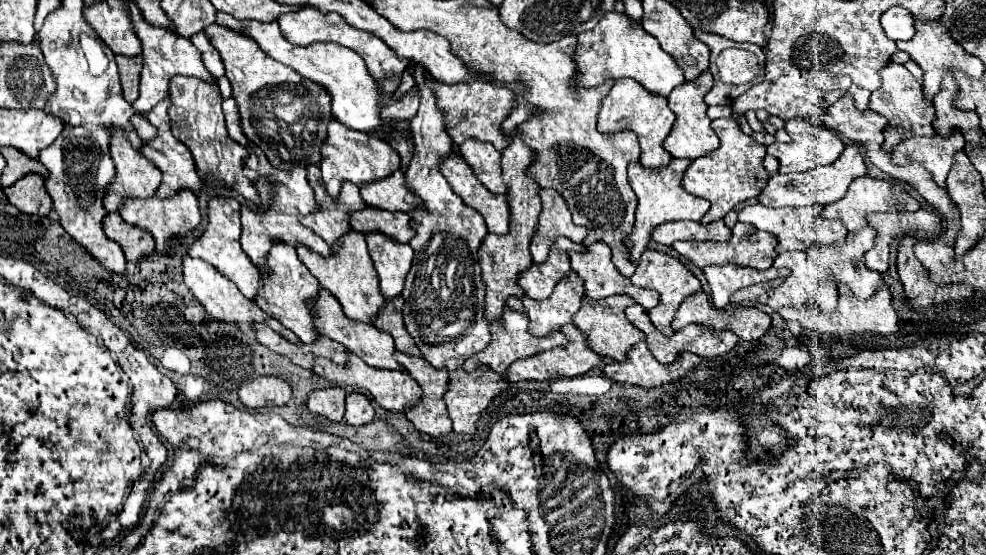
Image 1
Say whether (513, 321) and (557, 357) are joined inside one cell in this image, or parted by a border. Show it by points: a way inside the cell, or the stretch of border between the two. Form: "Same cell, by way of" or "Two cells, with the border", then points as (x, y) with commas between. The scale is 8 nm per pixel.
Two cells, with the border (506, 374), (511, 365), (516, 363), (516, 360), (523, 360), (524, 358), (552, 350), (552, 348), (566, 346), (570, 342), (570, 337), (561, 332)

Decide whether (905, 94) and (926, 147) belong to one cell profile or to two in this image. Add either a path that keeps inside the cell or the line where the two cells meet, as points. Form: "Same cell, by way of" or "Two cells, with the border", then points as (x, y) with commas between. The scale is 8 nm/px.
Two cells, with the border (891, 153), (893, 153), (893, 151), (897, 149), (904, 140), (907, 140), (912, 136), (932, 137), (935, 136), (937, 133)

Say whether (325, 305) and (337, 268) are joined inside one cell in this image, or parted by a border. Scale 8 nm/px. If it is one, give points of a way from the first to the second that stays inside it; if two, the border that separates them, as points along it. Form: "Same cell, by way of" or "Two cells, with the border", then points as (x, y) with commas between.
Two cells, with the border (321, 289), (327, 290), (338, 300), (344, 314), (350, 320), (353, 320), (353, 323), (375, 325)

